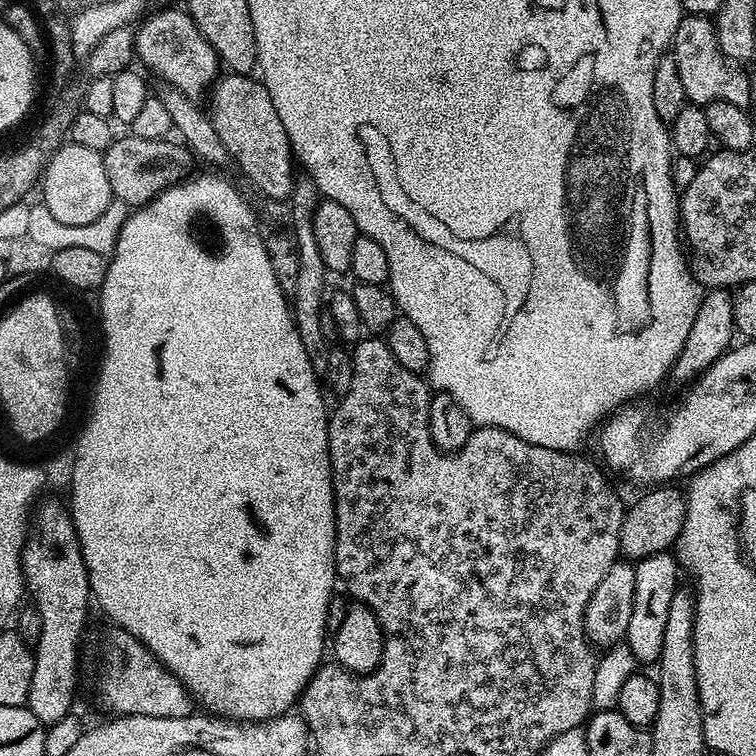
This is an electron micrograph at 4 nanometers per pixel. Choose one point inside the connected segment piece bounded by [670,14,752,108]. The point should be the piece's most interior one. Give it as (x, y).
(695, 46)

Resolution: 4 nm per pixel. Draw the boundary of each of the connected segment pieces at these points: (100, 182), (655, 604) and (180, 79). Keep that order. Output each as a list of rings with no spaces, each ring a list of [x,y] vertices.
[[[71,142],[61,143],[60,147],[48,159],[48,167],[42,175],[44,196],[42,203],[58,218],[58,222],[66,222],[66,226],[87,226],[99,218],[102,210],[110,206],[114,198],[110,178],[106,178],[106,166],[103,155],[98,150],[90,150],[87,146],[78,146]]]
[[[671,551],[659,552],[645,560],[635,561],[636,577],[634,578],[633,609],[626,635],[627,648],[633,658],[641,665],[655,665],[662,654],[662,638],[666,635],[666,614],[670,610],[670,598],[678,591],[676,568],[678,560]]]
[[[168,8],[165,12],[158,12],[141,28],[137,27],[135,33],[135,55],[145,64],[145,69],[153,68],[165,80],[163,83],[167,87],[177,88],[182,94],[193,98],[200,98],[203,92],[205,95],[211,89],[222,68],[220,57],[187,11]]]

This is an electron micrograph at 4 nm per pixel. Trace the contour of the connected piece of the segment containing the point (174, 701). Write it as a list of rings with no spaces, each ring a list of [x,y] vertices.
[[[113,631],[104,648],[104,669],[100,672],[100,700],[116,716],[142,714],[146,718],[178,718],[194,712],[194,701],[184,684],[138,638]]]

